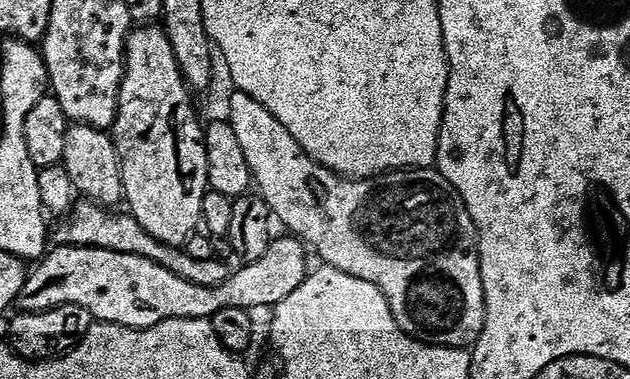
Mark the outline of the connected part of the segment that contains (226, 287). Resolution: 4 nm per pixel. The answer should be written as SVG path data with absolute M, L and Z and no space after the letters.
M293 235L275 236L270 242L268 251L260 255L260 259L243 264L243 269L235 268L226 282L218 286L197 286L173 274L169 269L158 266L140 255L120 254L114 250L82 248L79 245L63 245L54 247L46 256L37 262L38 270L31 272L20 291L16 305L21 312L39 313L45 309L54 309L57 305L75 305L84 307L94 317L95 322L108 325L123 325L133 329L151 329L172 319L213 319L222 309L254 309L269 310L279 305L308 275L306 269L306 253L308 249L303 242Z

